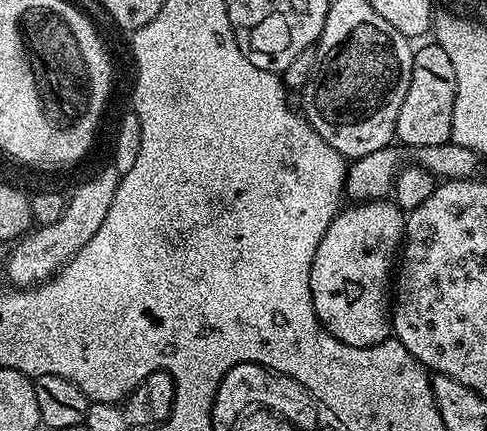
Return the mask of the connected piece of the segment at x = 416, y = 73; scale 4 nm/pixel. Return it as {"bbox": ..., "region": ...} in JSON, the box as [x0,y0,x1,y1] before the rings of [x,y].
{"bbox":[395,42,457,150],"region":[[[434,42],[420,48],[418,45],[414,53],[409,91],[405,93],[405,102],[401,102],[401,114],[397,114],[395,127],[395,140],[400,145],[408,144],[411,150],[450,141],[453,102],[457,98],[457,74],[453,71],[453,62],[449,62],[449,54]]]}

